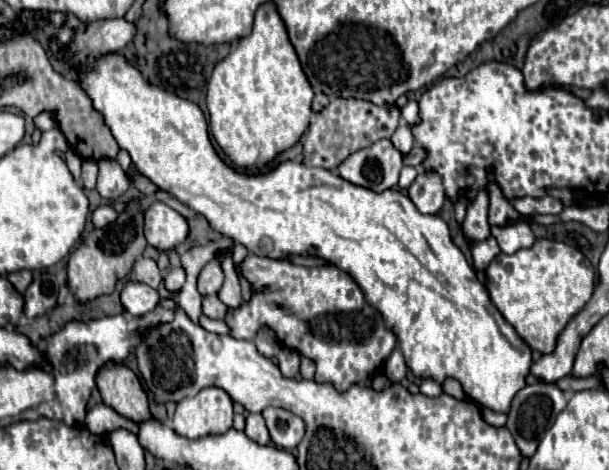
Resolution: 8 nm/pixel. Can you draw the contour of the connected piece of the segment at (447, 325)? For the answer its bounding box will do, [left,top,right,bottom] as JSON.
[76,53,532,413]

